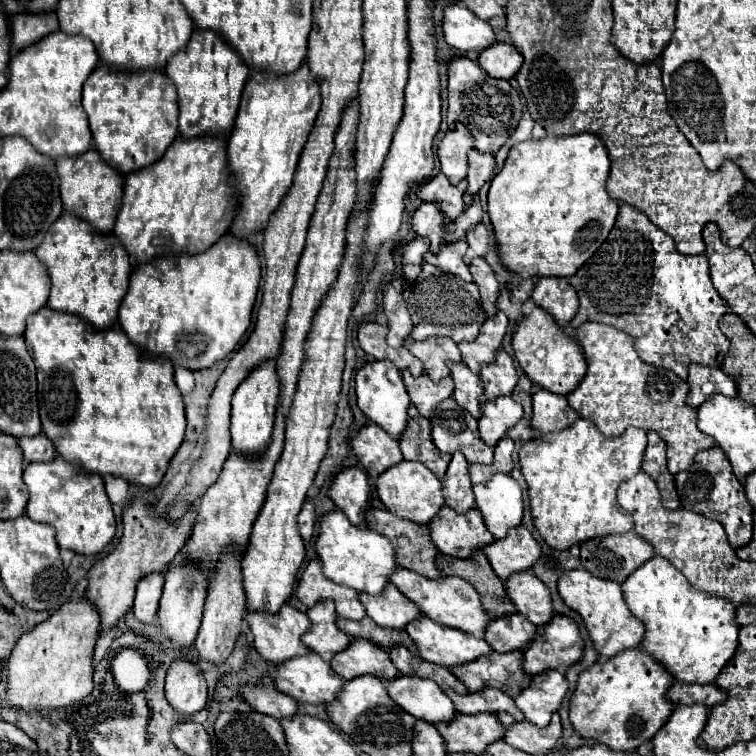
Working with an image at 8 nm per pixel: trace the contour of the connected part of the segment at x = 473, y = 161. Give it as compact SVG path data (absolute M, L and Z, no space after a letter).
M478 150L470 152L470 162L468 162L468 192L474 196L478 190L484 186L494 176L494 156L492 154L480 154Z

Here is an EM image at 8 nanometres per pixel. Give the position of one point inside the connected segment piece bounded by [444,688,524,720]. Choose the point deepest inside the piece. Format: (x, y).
(490, 700)

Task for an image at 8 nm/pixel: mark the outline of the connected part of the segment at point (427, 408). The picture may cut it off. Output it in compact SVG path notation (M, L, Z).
M402 372L402 378L404 378L404 384L406 384L406 390L410 394L412 404L418 408L418 412L424 418L430 418L434 408L442 400L446 400L454 394L454 382L450 376L442 378L440 382L432 382L426 374L414 378L410 372Z

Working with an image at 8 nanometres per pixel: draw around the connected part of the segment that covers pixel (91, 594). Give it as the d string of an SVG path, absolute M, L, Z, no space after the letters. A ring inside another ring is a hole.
M134 500L124 510L124 534L118 546L106 558L98 560L88 572L86 600L100 614L100 636L112 630L118 624L118 620L132 610L138 580L142 580L148 574L162 572L182 550L186 536L190 536L190 520L194 520L194 508L190 508L190 512L178 522L168 522L164 514L154 518L154 506L148 506L142 500Z

